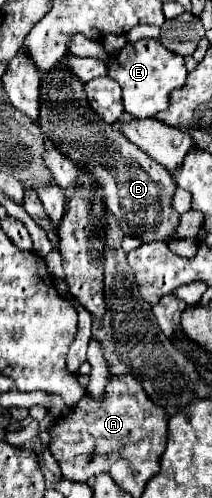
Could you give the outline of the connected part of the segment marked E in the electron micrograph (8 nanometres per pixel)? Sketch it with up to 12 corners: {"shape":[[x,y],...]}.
{"shape":[[159,39],[127,43],[109,61],[123,107],[153,117],[185,85],[181,55]]}

